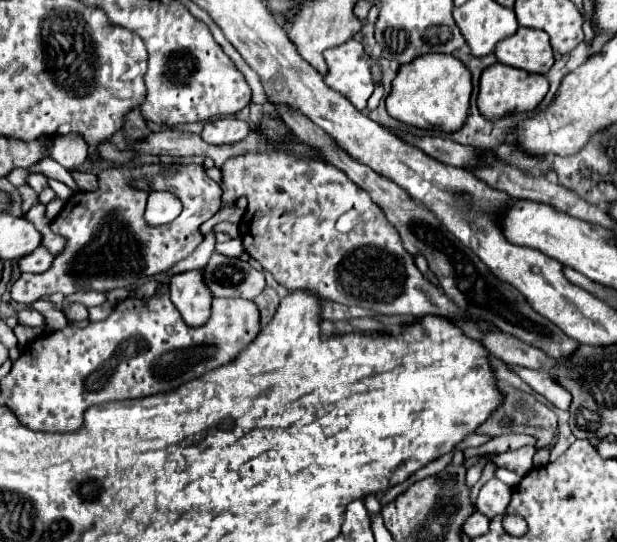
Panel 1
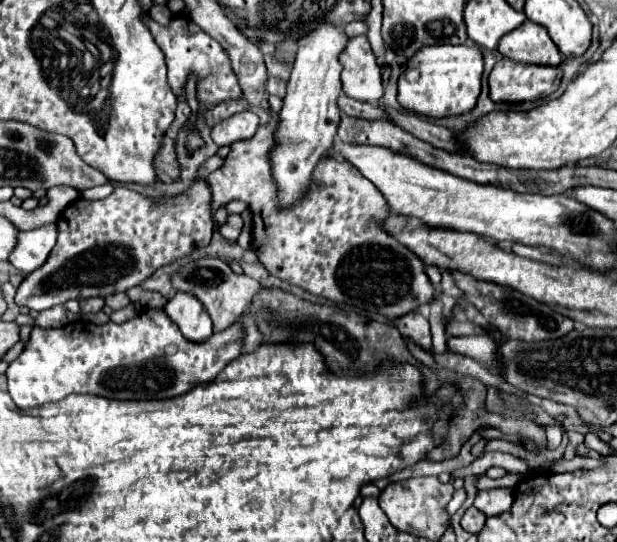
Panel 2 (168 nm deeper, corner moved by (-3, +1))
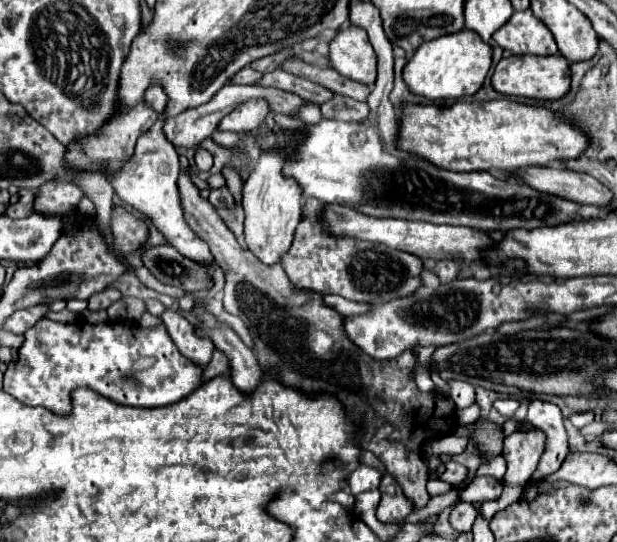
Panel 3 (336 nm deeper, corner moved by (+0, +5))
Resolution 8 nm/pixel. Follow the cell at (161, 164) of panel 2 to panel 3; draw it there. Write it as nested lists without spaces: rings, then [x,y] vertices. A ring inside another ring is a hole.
[[[179,155],[179,163],[181,171],[177,189],[185,221],[209,245],[217,265],[225,271],[223,307],[231,315],[243,319],[243,323],[247,325],[255,343],[253,353],[261,369],[267,371],[269,367],[279,367],[279,379],[283,379],[283,383],[301,387],[303,391],[337,395],[347,407],[349,415],[353,415],[351,419],[355,423],[361,423],[361,427],[365,429],[361,433],[363,449],[371,451],[383,461],[387,471],[401,485],[403,493],[413,501],[415,509],[425,507],[429,501],[429,493],[425,489],[429,477],[421,449],[427,439],[431,441],[455,431],[457,407],[453,399],[439,391],[423,393],[417,389],[411,377],[417,365],[413,351],[407,349],[405,353],[389,361],[377,361],[369,357],[347,337],[343,315],[327,307],[321,293],[295,289],[279,263],[265,265],[257,261],[253,253],[241,249],[235,235],[225,227],[213,205],[199,195],[199,189],[187,173],[191,165],[187,157]],[[315,331],[325,331],[333,339],[333,347],[325,355],[315,355],[309,349],[309,335]],[[313,359],[319,361],[317,367],[311,365]],[[301,361],[305,363],[305,367],[301,367]]]

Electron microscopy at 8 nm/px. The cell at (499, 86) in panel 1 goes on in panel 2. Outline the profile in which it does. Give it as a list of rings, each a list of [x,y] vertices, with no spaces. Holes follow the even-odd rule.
[[[502,59],[490,73],[490,97],[492,101],[520,103],[520,101],[536,101],[546,97],[544,83],[560,83],[562,71],[546,65],[526,65],[510,59]]]

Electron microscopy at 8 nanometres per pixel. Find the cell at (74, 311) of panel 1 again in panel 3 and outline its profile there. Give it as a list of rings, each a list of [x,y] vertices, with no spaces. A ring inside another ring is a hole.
[[[109,287],[109,289],[103,289],[101,293],[93,293],[93,297],[89,297],[87,303],[89,303],[91,311],[95,311],[95,309],[107,309],[119,297],[121,297],[121,293],[117,289],[113,289],[113,287]]]

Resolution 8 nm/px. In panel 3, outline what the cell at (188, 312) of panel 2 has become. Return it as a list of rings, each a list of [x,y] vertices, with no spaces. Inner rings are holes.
[[[165,309],[161,319],[163,319],[169,335],[173,337],[175,345],[181,349],[181,353],[185,357],[189,357],[191,361],[207,367],[209,357],[213,353],[213,341],[207,337],[199,337],[195,325],[191,321],[187,321],[179,311]]]

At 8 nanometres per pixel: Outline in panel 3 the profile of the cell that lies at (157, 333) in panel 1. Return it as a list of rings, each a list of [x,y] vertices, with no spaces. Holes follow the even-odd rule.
[[[41,319],[25,333],[17,361],[7,365],[3,391],[25,405],[43,405],[65,415],[71,391],[77,387],[89,387],[121,405],[163,407],[193,393],[201,377],[203,367],[181,355],[163,323],[147,329],[135,321],[57,323]]]

